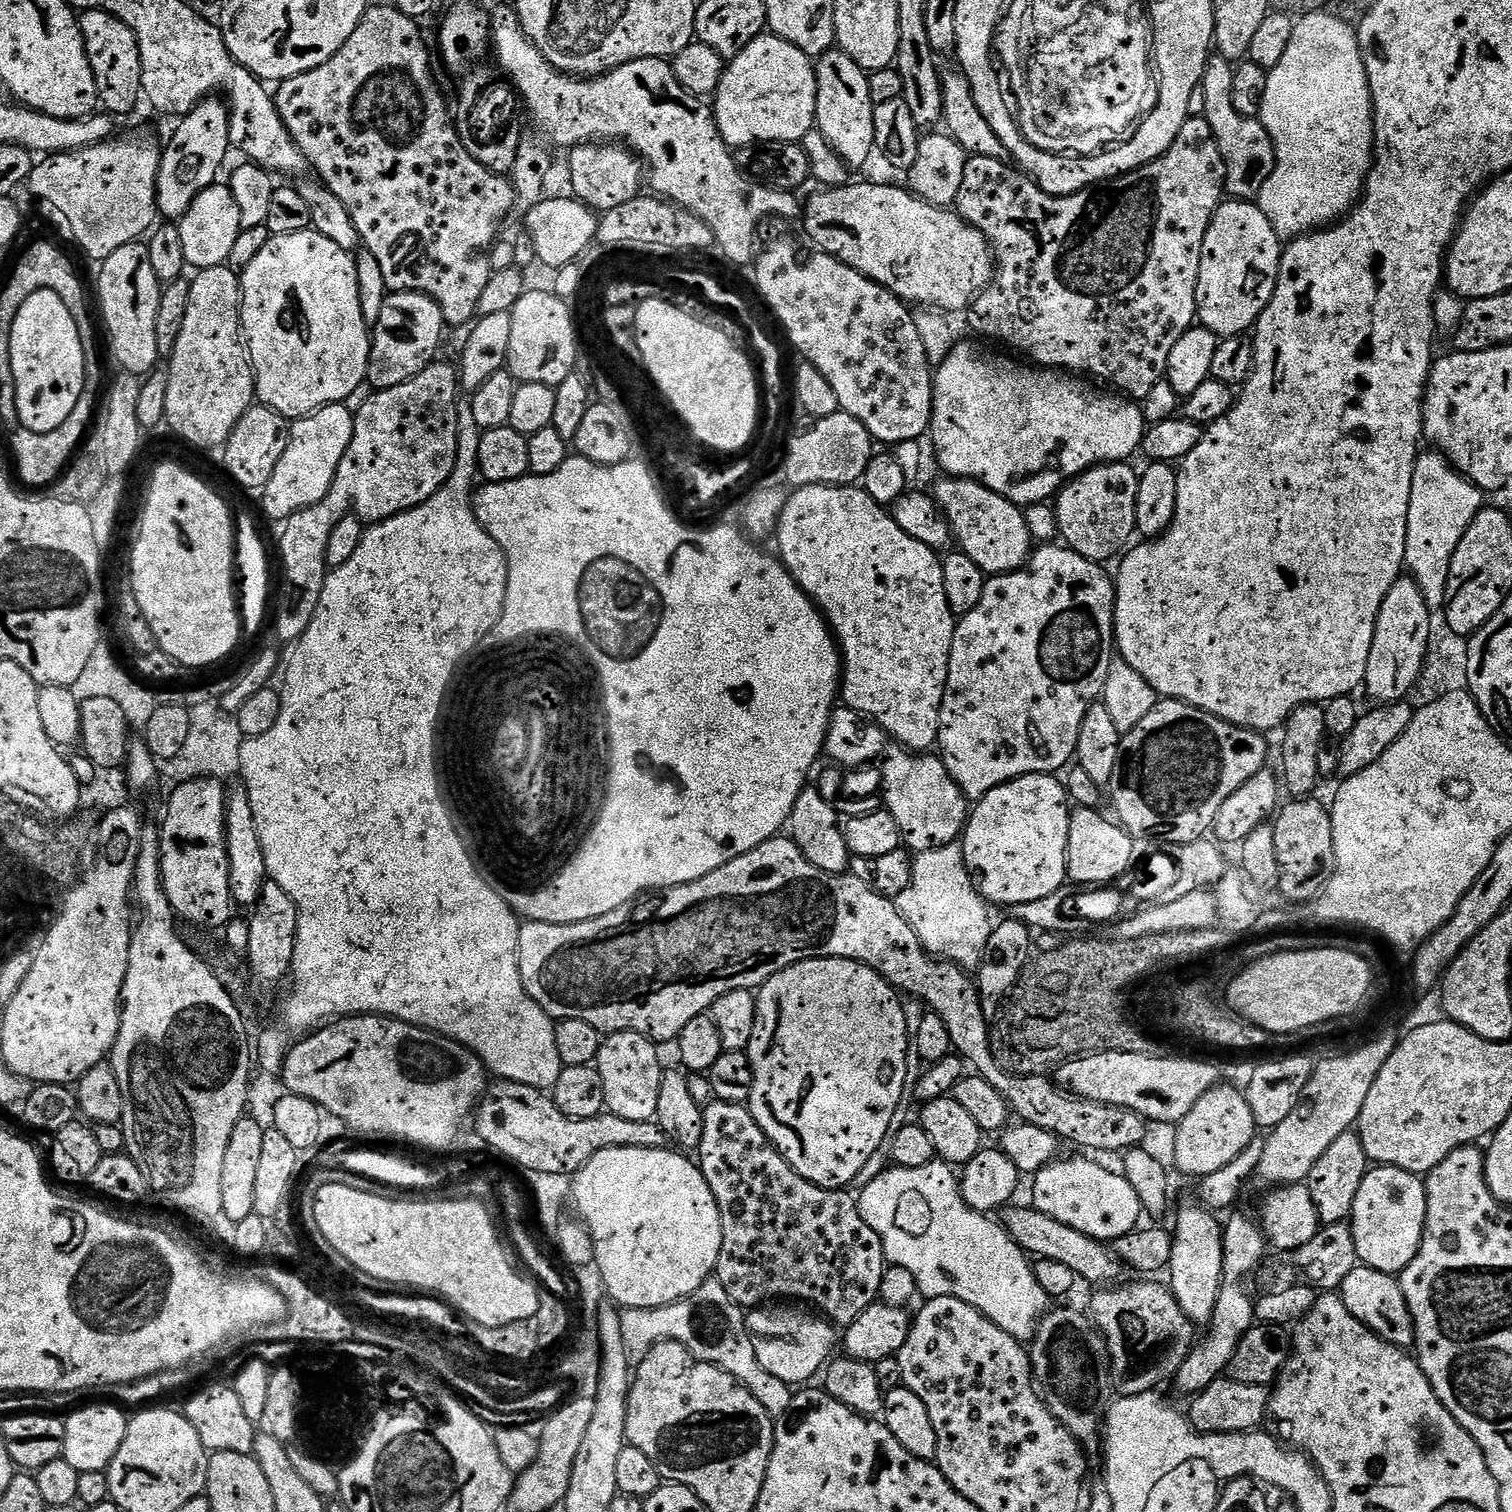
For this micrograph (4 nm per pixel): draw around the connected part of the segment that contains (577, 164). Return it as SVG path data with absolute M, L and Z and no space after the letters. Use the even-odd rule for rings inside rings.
M589 142L577 144L567 153L566 157L573 178L574 197L582 201L593 212L603 214L606 210L614 210L614 206L622 206L625 202L633 200L635 196L641 195L641 161L623 143Z

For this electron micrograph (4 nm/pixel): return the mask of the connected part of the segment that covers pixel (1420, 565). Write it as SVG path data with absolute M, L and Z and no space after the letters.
M1424 450L1417 455L1414 466L1404 562L1407 571L1418 582L1426 606L1440 610L1444 607L1454 550L1458 550L1458 542L1462 542L1462 534L1466 534L1470 522L1474 522L1481 508L1485 507L1486 496L1456 471L1443 454L1436 450L1428 451L1432 452Z

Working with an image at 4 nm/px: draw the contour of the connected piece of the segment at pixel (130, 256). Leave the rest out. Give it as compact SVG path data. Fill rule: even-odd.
M144 242L127 244L114 254L110 254L99 265L100 268L100 308L104 311L104 324L108 327L108 340L112 343L112 356L121 364L125 373L143 378L157 367L156 360L161 359L158 350L158 337L154 334L154 321L158 319L158 302L162 291L162 281L154 274L150 266L148 245Z

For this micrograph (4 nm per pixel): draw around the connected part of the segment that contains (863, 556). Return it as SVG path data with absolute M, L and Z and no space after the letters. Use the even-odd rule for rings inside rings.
M811 484L795 489L785 500L784 509L780 512L780 522L776 526L776 544L784 567L794 578L794 582L798 582L800 589L815 602L836 637L842 661L843 703L858 712L861 717L870 718L871 723L887 732L893 741L904 748L914 753L927 753L931 749L928 747L931 744L933 747L940 738L940 707L950 666L950 646L954 642L958 623L957 617L953 616L950 610L950 602L946 602L946 582L942 582L944 562L938 552L918 542L918 538L910 538L910 534L906 534L906 530L898 526L891 511L878 503L873 496L866 494L863 487L838 484Z

